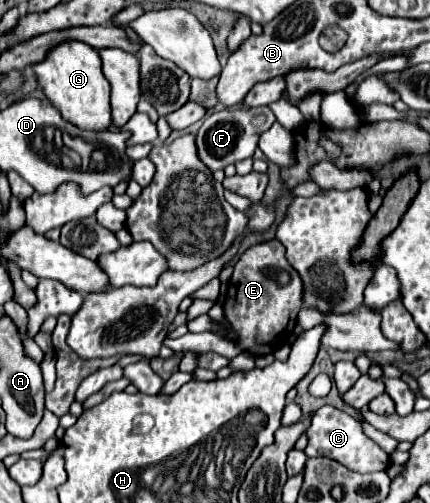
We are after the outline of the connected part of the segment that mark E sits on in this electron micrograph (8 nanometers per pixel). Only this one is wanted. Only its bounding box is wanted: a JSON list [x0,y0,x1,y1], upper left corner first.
[225,239,303,355]

